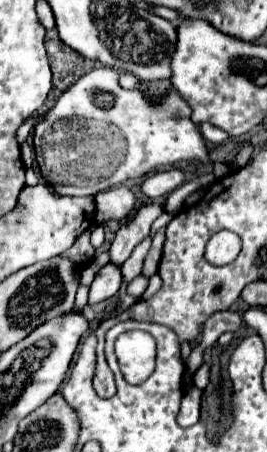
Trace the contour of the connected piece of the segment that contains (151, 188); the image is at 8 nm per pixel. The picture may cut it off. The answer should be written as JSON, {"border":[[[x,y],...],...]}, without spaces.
{"border":[[[169,169],[157,175],[149,175],[143,181],[141,191],[151,199],[161,199],[161,197],[167,197],[171,191],[175,191],[177,187],[181,187],[183,183],[185,183],[185,173],[179,169]]]}

